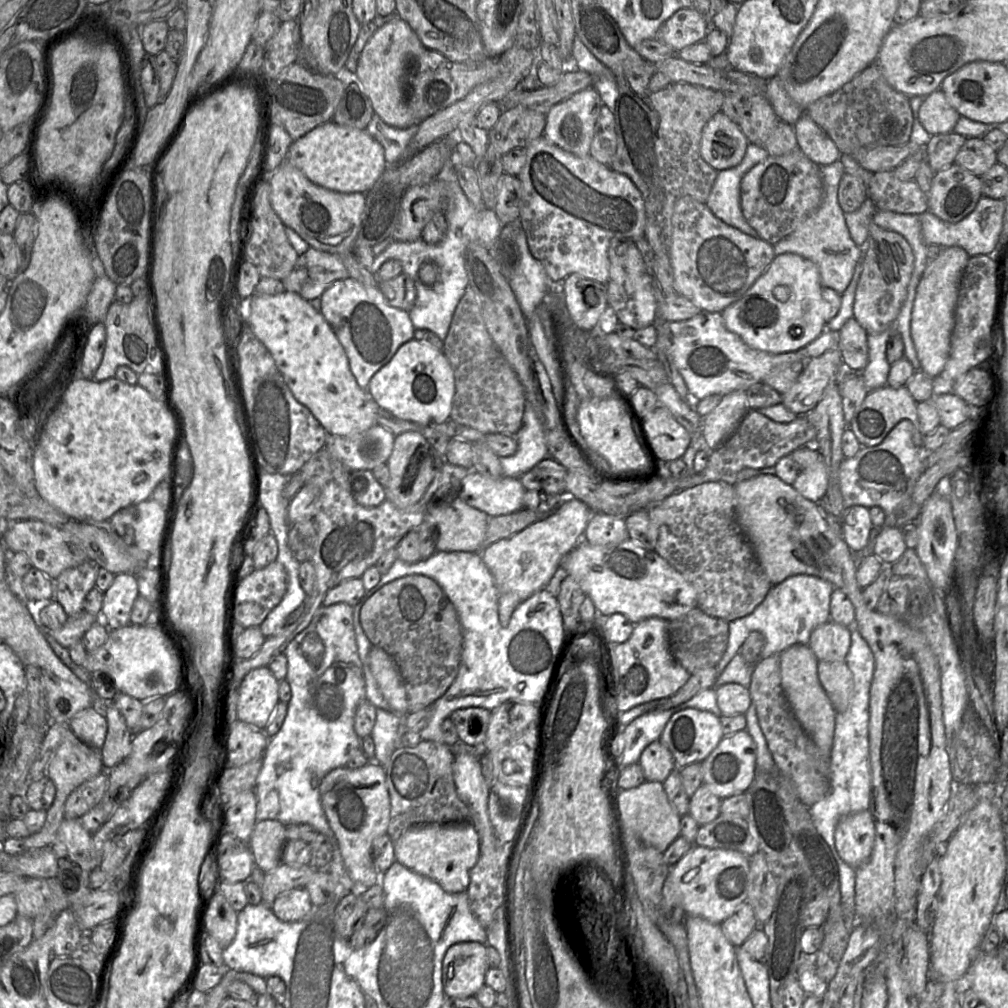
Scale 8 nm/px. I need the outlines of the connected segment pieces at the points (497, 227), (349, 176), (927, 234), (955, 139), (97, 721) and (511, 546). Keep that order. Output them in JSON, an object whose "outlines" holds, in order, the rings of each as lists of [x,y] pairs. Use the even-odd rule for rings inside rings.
{"outlines":[[[[453,150],[435,179],[446,198],[445,218],[448,228],[445,237],[437,244],[429,244],[422,238],[411,242],[394,240],[374,258],[373,264],[368,269],[375,275],[386,261],[390,259],[400,261],[403,273],[413,280],[416,289],[414,305],[408,312],[413,327],[430,330],[442,341],[447,336],[455,308],[468,287],[468,275],[464,259],[467,246],[474,242],[489,249],[501,235],[503,228],[493,210],[486,207],[476,208],[469,202],[455,173],[454,158],[455,151]],[[428,261],[435,262],[441,271],[440,280],[433,286],[424,285],[418,278],[420,266]]],[[[332,120],[293,141],[286,161],[298,168],[311,182],[340,193],[366,193],[388,166],[383,146],[365,129],[340,126]]],[[[982,195],[975,209],[964,219],[956,223],[946,222],[928,210],[920,214],[919,220],[922,226],[922,234],[925,243],[938,244],[944,247],[959,246],[970,257],[978,255],[997,256],[998,243],[1003,228],[1005,202],[1003,199],[994,199]]],[[[955,132],[932,135],[925,146],[925,157],[931,168],[938,172],[953,163],[967,137]]],[[[88,707],[70,719],[69,728],[85,745],[100,750],[106,738],[107,721],[102,711]]],[[[567,497],[557,509],[552,511],[545,518],[542,518],[542,519],[538,520],[537,522],[531,524],[530,526],[528,526],[527,528],[525,528],[521,532],[519,532],[517,534],[514,534],[511,537],[500,539],[500,540],[496,541],[495,543],[489,545],[487,548],[482,548],[481,551],[479,551],[479,552],[470,552],[470,553],[480,553],[483,562],[485,563],[485,565],[487,566],[487,568],[489,569],[490,573],[493,576],[494,582],[496,584],[496,587],[497,587],[498,593],[499,593],[499,597],[498,597],[498,612],[499,612],[499,622],[500,622],[500,624],[502,626],[507,626],[507,624],[508,624],[508,622],[509,622],[509,620],[510,620],[515,608],[520,603],[522,603],[524,600],[528,599],[530,596],[532,596],[534,593],[538,592],[539,590],[544,589],[548,585],[548,583],[550,582],[550,580],[552,579],[552,577],[554,576],[556,571],[558,570],[559,566],[563,562],[564,558],[583,539],[583,535],[584,535],[585,529],[586,529],[586,527],[588,525],[588,522],[589,522],[591,516],[593,515],[593,513],[594,512],[584,502],[582,502],[581,500],[576,499],[574,497]]]]}

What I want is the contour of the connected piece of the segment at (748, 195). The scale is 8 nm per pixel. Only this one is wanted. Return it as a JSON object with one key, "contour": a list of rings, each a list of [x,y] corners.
{"contour":[[[797,147],[783,156],[768,156],[755,165],[741,180],[740,204],[743,216],[748,224],[757,232],[760,239],[772,245],[789,236],[802,221],[813,214],[823,198],[823,182],[820,167],[812,162]]]}

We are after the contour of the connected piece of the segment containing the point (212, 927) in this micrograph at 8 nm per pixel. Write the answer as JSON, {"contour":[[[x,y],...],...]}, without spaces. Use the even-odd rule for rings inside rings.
{"contour":[[[219,890],[210,898],[205,924],[207,934],[214,937],[223,948],[227,948],[236,936],[238,912]]]}

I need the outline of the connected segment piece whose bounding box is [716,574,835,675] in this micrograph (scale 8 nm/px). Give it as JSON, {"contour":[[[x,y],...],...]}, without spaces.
{"contour":[[[806,574],[793,575],[783,582],[772,586],[764,600],[751,614],[729,622],[727,648],[722,659],[716,666],[718,675],[724,670],[731,659],[739,653],[741,646],[752,631],[758,631],[765,637],[765,645],[761,652],[762,659],[768,658],[774,654],[780,654],[795,644],[808,645],[812,631],[830,620],[830,599],[834,589],[835,587],[830,582]]]}

